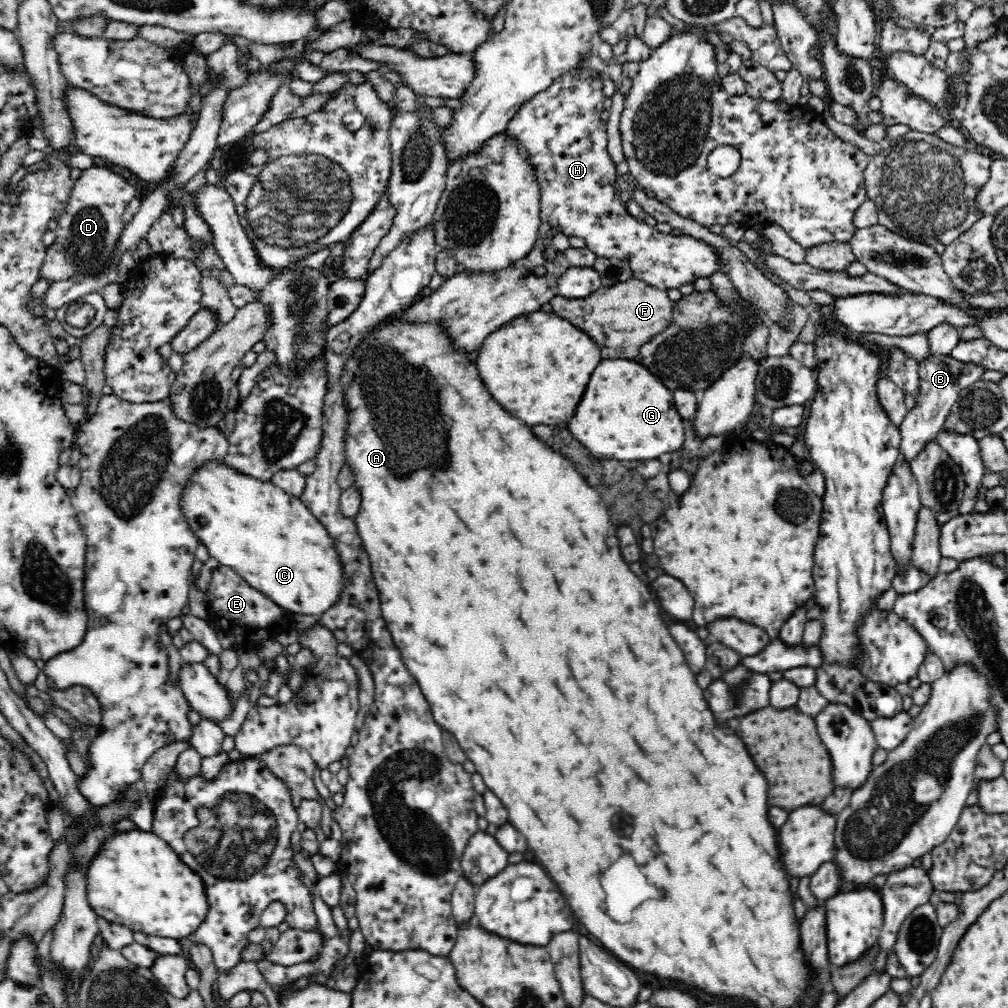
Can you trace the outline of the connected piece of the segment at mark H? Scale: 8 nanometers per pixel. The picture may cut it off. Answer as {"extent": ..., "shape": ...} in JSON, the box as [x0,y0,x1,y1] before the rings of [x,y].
{"extent":[503,68,721,291],"shape":[[[584,68],[558,76],[548,88],[525,102],[503,130],[526,149],[529,163],[533,164],[534,176],[541,192],[541,222],[547,222],[552,228],[556,228],[557,232],[568,237],[584,238],[586,247],[598,257],[616,257],[628,262],[634,272],[634,278],[662,291],[680,289],[685,284],[693,284],[697,279],[709,278],[712,274],[721,272],[718,251],[712,245],[684,234],[660,233],[655,226],[630,215],[626,204],[614,193],[616,165],[612,163],[606,149],[606,123],[600,118],[605,100],[602,79],[603,74],[600,72]]]}

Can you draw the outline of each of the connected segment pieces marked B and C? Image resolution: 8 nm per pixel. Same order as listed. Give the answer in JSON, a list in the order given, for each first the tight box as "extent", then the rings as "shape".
[{"extent":[898,356,986,464],"shape":[[[951,356],[926,357],[917,363],[920,380],[918,392],[914,396],[916,406],[906,414],[898,426],[901,434],[900,453],[908,461],[908,464],[919,452],[922,452],[926,443],[936,440],[952,406],[957,402],[959,392],[974,382],[980,381],[982,374],[986,372],[986,367],[982,365],[976,365],[973,362],[960,362]]]},{"extent":[180,460,344,618],"shape":[[[210,460],[210,462],[204,462],[202,466],[194,468],[194,472],[190,474],[188,484],[182,488],[180,508],[182,509],[182,513],[184,513],[184,517],[186,517],[186,521],[188,521],[188,525],[190,525],[190,529],[194,531],[194,535],[199,539],[199,543],[202,543],[208,548],[209,555],[212,558],[218,560],[220,565],[234,569],[252,588],[259,590],[264,596],[273,600],[284,610],[292,612],[293,615],[306,614],[306,616],[319,618],[330,606],[334,606],[340,600],[340,594],[344,590],[344,576],[342,576],[342,561],[340,561],[340,555],[338,555],[335,541],[328,535],[328,531],[324,528],[324,525],[316,519],[314,513],[310,511],[299,497],[284,492],[284,490],[278,488],[271,480],[258,480],[253,476],[242,474],[226,466],[223,460]]]}]

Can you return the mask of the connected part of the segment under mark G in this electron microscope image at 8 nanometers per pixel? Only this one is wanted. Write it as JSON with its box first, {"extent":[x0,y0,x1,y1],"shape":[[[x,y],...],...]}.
{"extent":[568,360,686,460],"shape":[[[602,360],[594,370],[576,416],[568,422],[574,438],[592,454],[614,460],[650,460],[684,444],[686,422],[678,414],[672,392],[634,360]]]}

